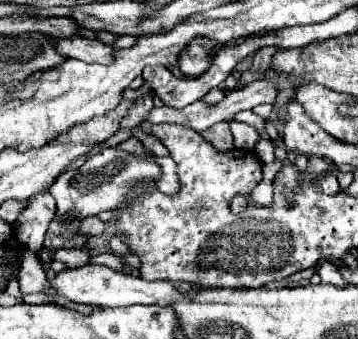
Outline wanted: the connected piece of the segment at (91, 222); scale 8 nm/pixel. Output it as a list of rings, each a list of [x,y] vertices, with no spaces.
[[[86,217],[86,219],[82,219],[80,233],[82,235],[98,235],[98,233],[104,233],[106,227],[108,227],[108,223],[100,221],[98,217]]]

